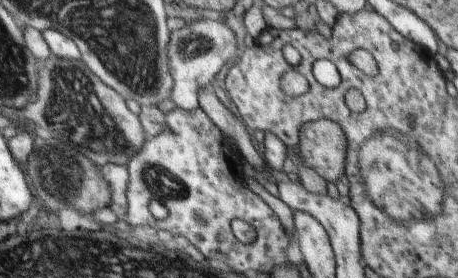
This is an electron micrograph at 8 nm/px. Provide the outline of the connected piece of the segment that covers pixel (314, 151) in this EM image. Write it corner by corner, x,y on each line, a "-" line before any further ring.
317,120
302,126
298,141
298,157
305,167
310,167
322,181
334,184
345,174
346,155
349,153
349,140
338,123
331,120

